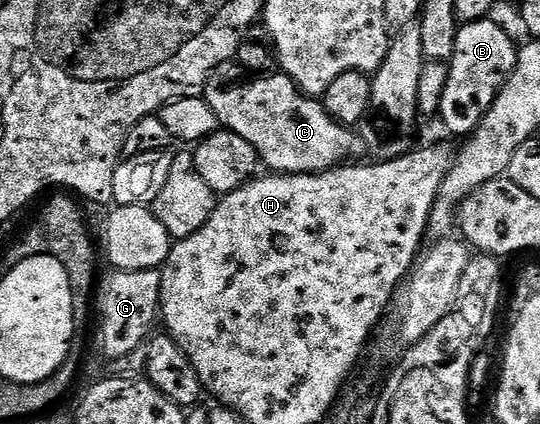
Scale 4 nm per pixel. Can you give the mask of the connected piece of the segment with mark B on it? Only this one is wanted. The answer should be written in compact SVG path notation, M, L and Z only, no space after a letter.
M492 17L479 19L473 23L459 24L456 28L454 53L451 59L447 60L446 89L442 89L442 101L438 112L438 119L444 122L445 129L452 135L467 137L476 130L476 126L484 120L486 113L494 105L505 79L516 68L518 43L508 36L508 31L502 24L495 23L494 20Z

